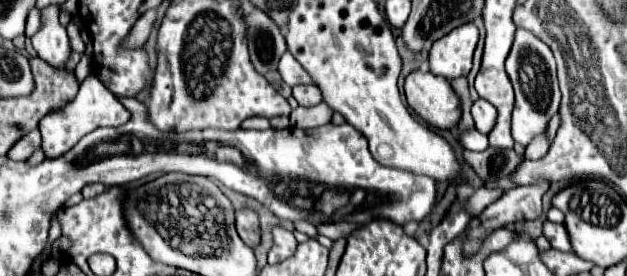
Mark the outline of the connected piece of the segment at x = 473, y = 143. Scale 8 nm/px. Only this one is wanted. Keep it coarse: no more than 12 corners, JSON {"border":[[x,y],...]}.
{"border":[[478,130],[464,132],[460,142],[466,150],[482,152],[488,148],[488,136]]}

